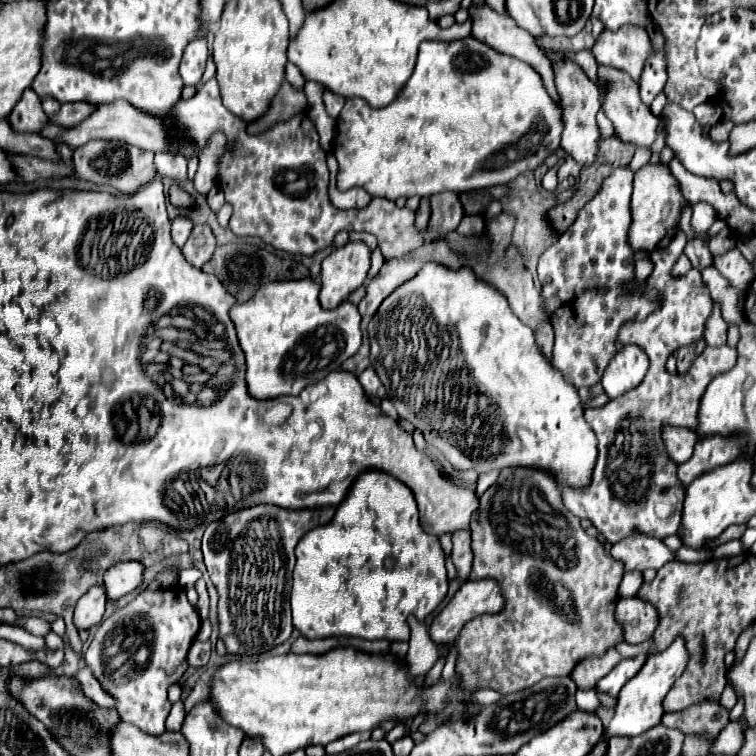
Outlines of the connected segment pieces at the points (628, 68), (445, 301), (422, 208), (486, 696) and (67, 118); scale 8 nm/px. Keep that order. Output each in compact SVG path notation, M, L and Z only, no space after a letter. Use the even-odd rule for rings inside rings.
M622 26L616 32L604 30L592 48L598 64L624 70L636 82L640 80L644 64L652 52L652 40L640 26Z
M438 262L424 264L416 276L412 276L410 280L400 284L378 306L376 314L368 322L368 334L370 334L370 346L372 346L370 360L372 360L376 374L380 376L382 384L386 386L386 396L392 400L398 414L404 420L412 422L424 434L426 442L430 446L438 448L454 468L490 472L490 470L502 470L506 466L534 466L534 468L546 468L546 470L554 472L560 484L570 484L574 488L584 488L588 484L598 450L596 450L596 436L594 436L590 424L586 424L586 420L584 420L584 406L580 402L576 388L568 380L564 380L562 372L558 372L552 364L548 364L548 360L542 356L542 352L538 352L534 332L518 320L518 316L512 312L506 296L502 296L502 292L498 292L498 288L492 288L488 282L478 278L472 268L462 266L462 268L454 270L454 268L446 268L444 264L438 264Z
M422 198L422 200L420 200L420 206L418 206L418 210L416 210L414 226L416 226L420 232L426 232L426 230L428 230L428 222L430 222L430 202L428 202L428 198Z
M484 688L484 690L478 690L478 692L472 694L472 700L478 702L478 704L482 704L482 706L494 702L496 698L502 698L502 692L496 692L496 690L492 690L492 688Z
M66 102L62 104L58 118L50 118L54 124L62 124L62 126L76 126L82 120L86 120L98 106L96 104L86 104L86 102Z

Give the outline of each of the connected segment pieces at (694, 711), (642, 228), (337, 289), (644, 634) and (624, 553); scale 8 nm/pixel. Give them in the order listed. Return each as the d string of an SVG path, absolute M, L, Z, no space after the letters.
M706 698L700 704L692 704L684 712L666 714L662 722L682 728L684 734L696 732L696 734L706 734L708 738L714 738L728 724L728 720L730 720L730 710L724 708L718 700Z
M646 164L634 176L634 196L632 196L632 224L628 230L628 242L634 252L652 252L654 248L666 246L674 234L674 224L678 224L680 210L686 204L678 182L670 176L666 164Z
M348 242L322 262L320 304L336 308L348 294L362 286L370 270L370 248L364 242Z
M632 596L632 598L620 598L616 606L618 622L626 628L626 642L628 644L640 644L648 638L652 638L652 632L658 626L658 612L654 610L654 604L646 604L646 600Z
M634 530L630 536L612 544L610 554L614 554L616 560L622 560L626 570L658 570L674 558L672 550L668 550L658 538L650 538L640 530Z

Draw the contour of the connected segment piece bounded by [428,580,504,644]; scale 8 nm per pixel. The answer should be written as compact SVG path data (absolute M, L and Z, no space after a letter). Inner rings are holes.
M474 580L464 582L454 598L446 604L446 608L432 620L430 638L436 644L452 644L458 632L466 622L480 614L494 614L502 610L502 594L500 586L494 580Z

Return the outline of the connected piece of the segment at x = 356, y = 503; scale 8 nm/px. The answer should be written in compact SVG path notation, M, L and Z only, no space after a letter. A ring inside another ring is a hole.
M362 472L334 518L306 532L296 546L290 604L294 628L310 640L330 636L408 640L406 618L414 614L424 620L446 592L448 574L440 540L422 530L410 488L386 472ZM386 556L396 558L394 570L384 570Z

